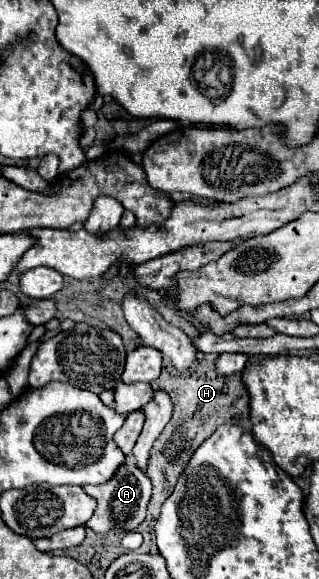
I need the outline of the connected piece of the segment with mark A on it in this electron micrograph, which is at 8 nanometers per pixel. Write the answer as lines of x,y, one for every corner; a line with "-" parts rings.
125,462
123,466
119,466
117,474
113,474
113,478
105,484
97,484
97,486
83,486
85,492
89,496
93,496
97,500
97,510
93,514
93,518
87,522
89,528
93,528
95,532
109,532
109,530
135,530
143,520
145,520
145,510
147,510
147,502
151,498
151,480
149,476
133,462

